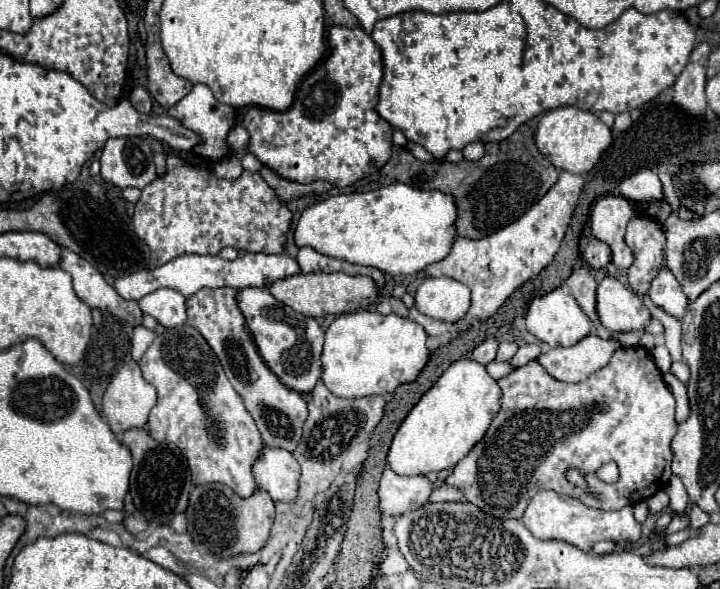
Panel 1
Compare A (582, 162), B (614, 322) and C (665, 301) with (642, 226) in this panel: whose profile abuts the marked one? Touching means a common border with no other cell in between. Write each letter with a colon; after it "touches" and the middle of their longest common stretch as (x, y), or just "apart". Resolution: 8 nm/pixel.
A: apart
B: touches (634, 290)
C: touches (653, 277)

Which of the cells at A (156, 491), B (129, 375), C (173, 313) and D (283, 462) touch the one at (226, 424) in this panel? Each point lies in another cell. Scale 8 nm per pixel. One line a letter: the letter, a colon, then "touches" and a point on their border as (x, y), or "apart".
A: touches (177, 447)
B: touches (152, 386)
C: touches (175, 326)
D: touches (252, 465)

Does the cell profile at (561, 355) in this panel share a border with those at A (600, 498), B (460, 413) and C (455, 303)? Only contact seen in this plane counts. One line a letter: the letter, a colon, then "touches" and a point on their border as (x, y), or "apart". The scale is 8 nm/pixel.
A: touches (573, 382)
B: apart
C: apart

